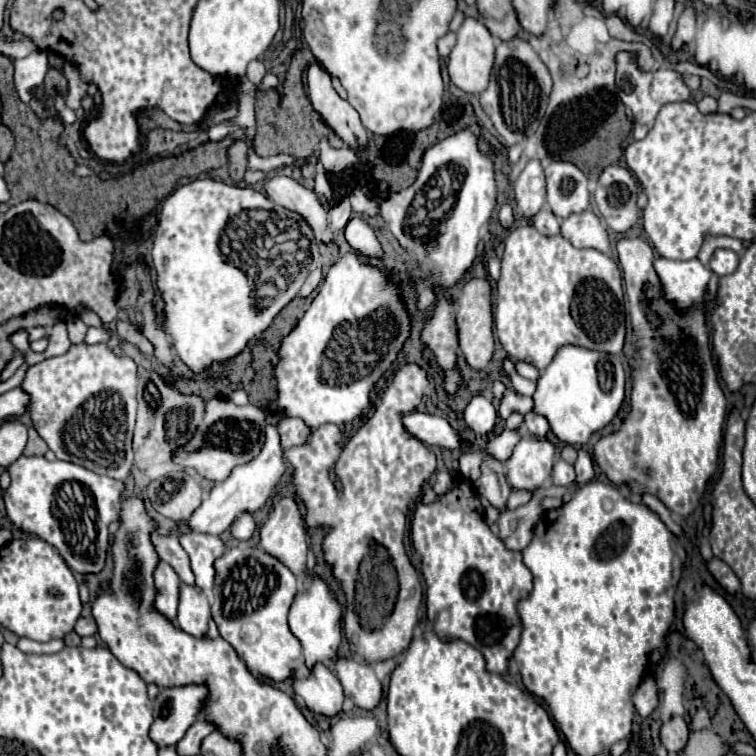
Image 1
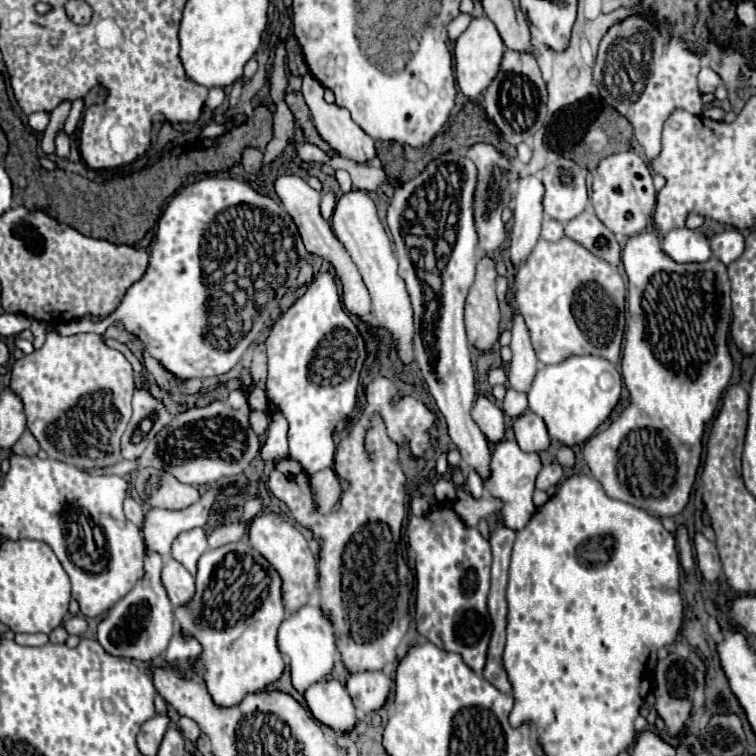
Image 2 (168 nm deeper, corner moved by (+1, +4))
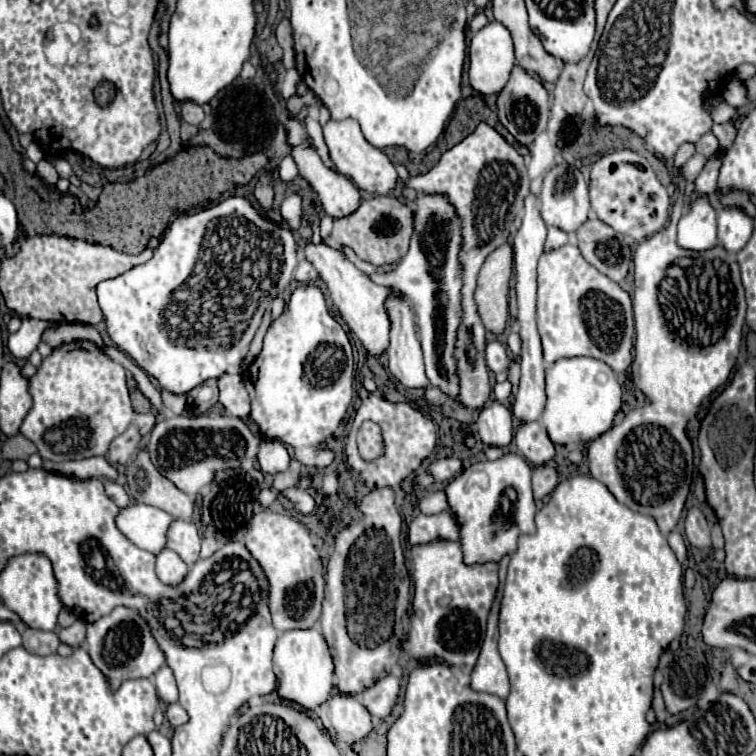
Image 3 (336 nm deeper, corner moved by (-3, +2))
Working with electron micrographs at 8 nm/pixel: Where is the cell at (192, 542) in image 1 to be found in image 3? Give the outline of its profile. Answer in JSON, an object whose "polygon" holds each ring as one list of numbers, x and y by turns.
{"polygon":[[172,520,166,532,166,548,174,550,186,564,192,564,198,560,200,544,202,544,202,538,192,522]]}

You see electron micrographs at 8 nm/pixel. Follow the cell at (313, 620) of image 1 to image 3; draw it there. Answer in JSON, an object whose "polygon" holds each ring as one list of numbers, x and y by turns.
{"polygon":[[290,630,280,634,274,648,274,666,278,668,278,696,282,700,290,700,306,710,316,710,330,698,332,680,334,680,334,664,330,650,326,648,326,640,322,640,320,630]]}

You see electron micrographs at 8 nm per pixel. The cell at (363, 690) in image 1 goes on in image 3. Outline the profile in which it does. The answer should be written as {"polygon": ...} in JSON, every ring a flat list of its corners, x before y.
{"polygon":[[388,674,386,678,378,680,374,688,362,692,362,704,374,718,386,718,392,712,394,704,398,702,398,694,400,694,400,680]]}

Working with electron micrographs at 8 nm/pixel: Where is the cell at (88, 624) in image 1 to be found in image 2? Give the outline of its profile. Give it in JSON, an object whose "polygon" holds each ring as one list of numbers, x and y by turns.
{"polygon":[[70,616,70,618,64,622,64,628,66,628,68,634,78,634,78,636,82,636,82,634,86,632,88,624,86,624,86,618,84,618,84,616]]}

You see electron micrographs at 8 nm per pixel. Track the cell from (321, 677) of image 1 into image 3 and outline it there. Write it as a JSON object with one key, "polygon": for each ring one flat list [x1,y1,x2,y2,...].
{"polygon":[[346,694,332,696,318,708,318,718,330,736,344,744,360,742,372,730,370,712,354,698]]}

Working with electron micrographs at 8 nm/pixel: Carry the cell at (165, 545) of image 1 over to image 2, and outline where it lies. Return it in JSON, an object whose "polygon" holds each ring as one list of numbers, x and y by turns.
{"polygon":[[128,496,126,502,124,502,124,514,126,514,126,518,128,518,130,522,134,522,138,528,144,526,144,510,142,510,142,506,140,506,132,496]]}

